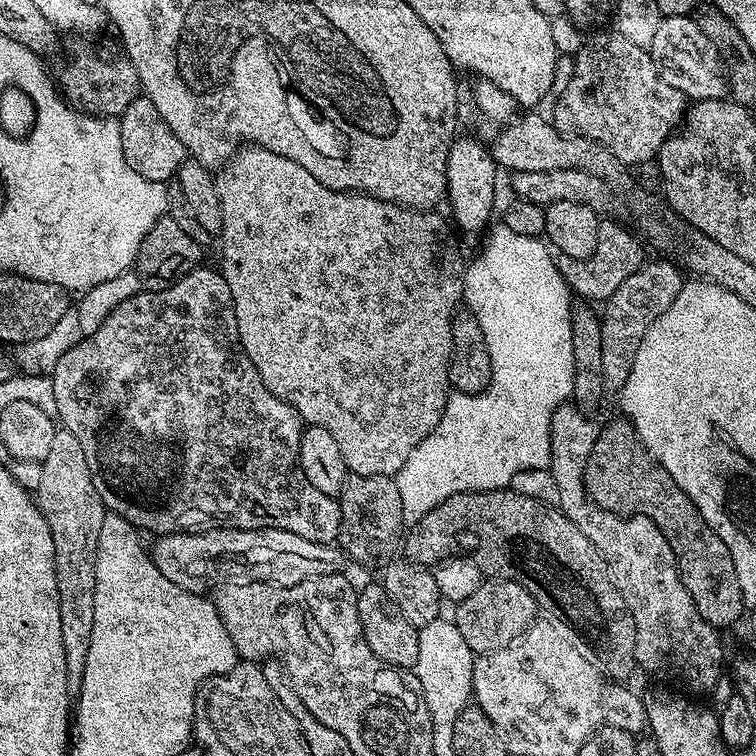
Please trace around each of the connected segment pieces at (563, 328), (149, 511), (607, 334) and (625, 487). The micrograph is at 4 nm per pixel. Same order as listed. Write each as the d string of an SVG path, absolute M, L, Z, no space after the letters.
M503 226L494 228L487 233L487 236L489 236L488 241L484 244L484 252L478 253L465 267L463 298L467 311L472 312L478 322L478 326L482 326L482 334L486 338L486 350L490 354L492 380L483 392L473 396L465 392L453 391L442 410L442 418L438 422L438 426L434 426L434 430L430 434L426 434L426 438L422 438L422 442L410 453L410 458L406 458L402 470L396 473L394 479L398 486L398 494L402 494L402 518L405 525L408 526L417 524L422 517L430 514L430 510L434 510L434 506L446 502L446 498L450 498L454 494L485 492L495 488L506 488L511 485L514 474L518 474L522 470L542 470L543 468L548 468L552 462L552 451L550 450L552 415L556 413L560 405L569 403L572 395L572 305L574 300L569 293L567 284L563 283L560 279L557 261L554 259L551 251L548 251L549 253L544 252L545 245L543 243L540 245L537 237L514 234L509 228Z
M196 267L168 288L157 292L141 290L134 298L126 298L126 302L111 312L106 322L94 330L94 334L83 337L77 344L70 346L62 358L58 358L58 366L54 366L50 377L54 386L55 404L58 405L59 423L63 431L78 438L78 446L82 446L82 454L86 454L86 466L90 466L94 490L98 490L105 509L126 518L141 533L154 532L159 537L171 532L194 532L205 528L277 528L290 530L290 534L298 534L298 538L310 538L310 542L332 544L340 535L339 499L322 494L322 490L314 490L314 486L310 486L302 474L300 439L305 425L300 415L285 400L278 399L264 385L254 362L250 362L245 354L234 318L230 286L226 286L223 272L212 268Z
M671 259L668 260L656 260L653 264L652 261L645 262L638 271L630 274L630 278L626 278L626 282L622 282L622 286L618 286L618 290L614 290L614 294L603 305L600 321L602 370L605 385L609 389L623 388L632 369L634 354L638 354L638 346L646 330L650 330L650 326L662 313L670 310L674 298L678 298L681 288L686 283L685 277L680 277L681 269Z
M619 419L601 427L594 450L590 450L590 458L586 458L584 485L589 498L598 507L615 512L617 516L650 518L670 542L682 586L686 586L686 594L690 594L694 606L698 606L698 614L702 614L713 628L725 630L746 612L744 595L734 570L734 558L730 558L726 542L710 530L698 506L690 502L682 486L678 486L678 482L674 482L666 469L646 451L631 420Z

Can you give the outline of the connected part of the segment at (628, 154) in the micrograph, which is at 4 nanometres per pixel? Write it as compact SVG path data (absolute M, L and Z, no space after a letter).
M600 30L593 40L585 39L580 45L573 62L573 78L566 90L555 97L556 109L550 115L557 132L569 136L584 136L598 142L620 160L621 165L639 166L647 160L659 157L660 148L679 129L686 111L686 98L682 90L666 86L656 73L652 53L642 46L634 46L631 35L615 30Z

